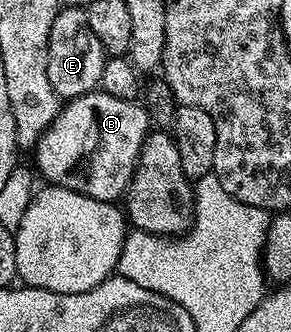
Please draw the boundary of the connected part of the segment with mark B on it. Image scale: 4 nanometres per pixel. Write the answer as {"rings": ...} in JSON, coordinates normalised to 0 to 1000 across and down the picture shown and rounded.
{"rings":[[[351,274],[241,295],[120,437],[120,497],[151,533],[151,548],[289,581],[320,599],[405,608],[433,584],[464,497],[478,488],[478,458],[512,398],[505,364],[512,367],[512,340],[488,313],[388,298],[388,286]]]}

